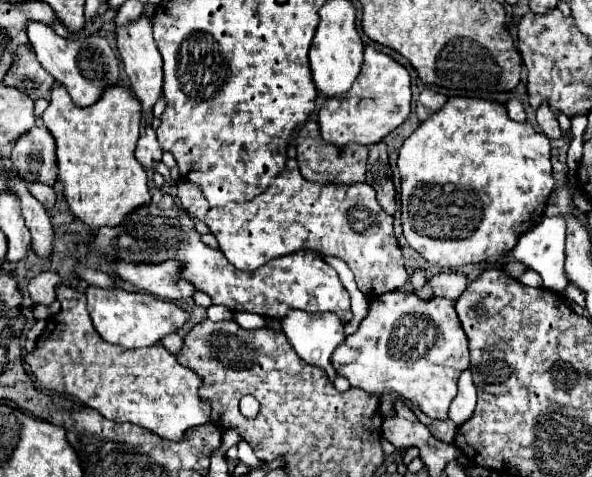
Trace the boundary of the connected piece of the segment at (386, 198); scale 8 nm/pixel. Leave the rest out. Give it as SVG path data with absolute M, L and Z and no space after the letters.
M379 142L371 146L367 162L367 182L377 192L377 202L387 214L395 214L395 186L391 178L391 168L387 160L387 146Z

